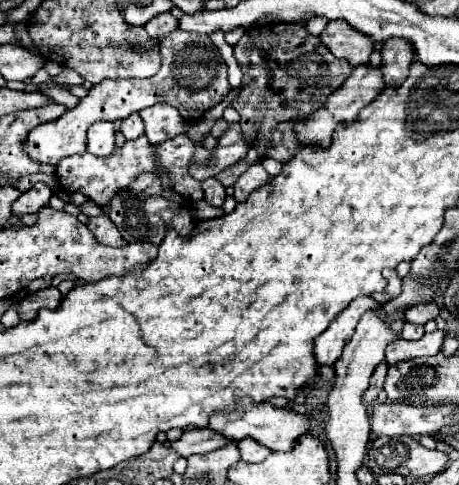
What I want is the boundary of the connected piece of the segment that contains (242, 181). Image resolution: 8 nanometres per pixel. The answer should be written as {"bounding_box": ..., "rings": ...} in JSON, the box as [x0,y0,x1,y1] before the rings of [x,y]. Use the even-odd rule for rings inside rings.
{"bounding_box":[235,163,269,201],"rings":[[[257,163],[257,165],[251,165],[239,179],[237,179],[237,183],[235,183],[235,199],[237,201],[245,201],[247,197],[249,197],[249,193],[251,191],[255,191],[255,189],[259,189],[261,187],[261,183],[265,183],[265,181],[269,181],[269,175],[267,175],[267,171]]]}

